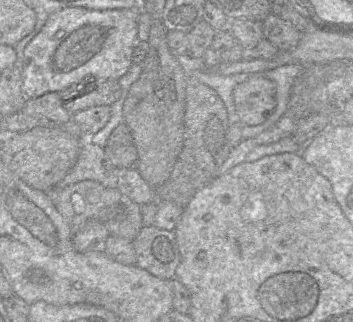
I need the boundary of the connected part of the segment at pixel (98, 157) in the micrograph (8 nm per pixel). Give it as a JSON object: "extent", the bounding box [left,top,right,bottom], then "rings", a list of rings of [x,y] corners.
{"extent":[56,140,116,188],"rings":[[[85,140],[75,164],[56,187],[65,188],[80,181],[91,180],[107,188],[116,188],[116,170],[102,147]]]}

